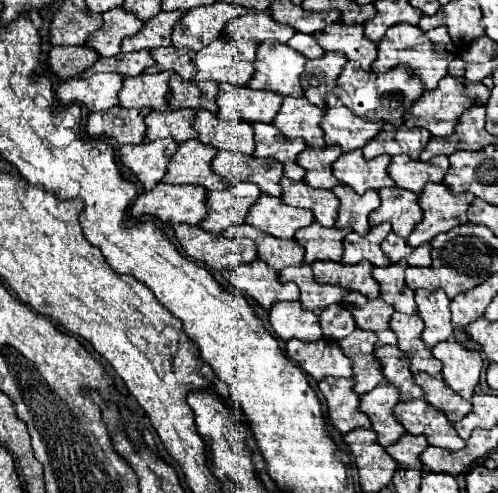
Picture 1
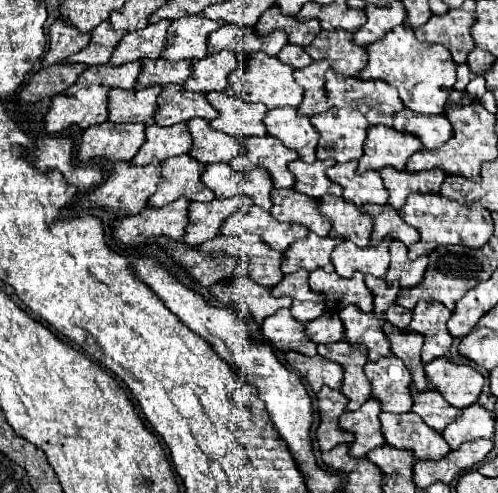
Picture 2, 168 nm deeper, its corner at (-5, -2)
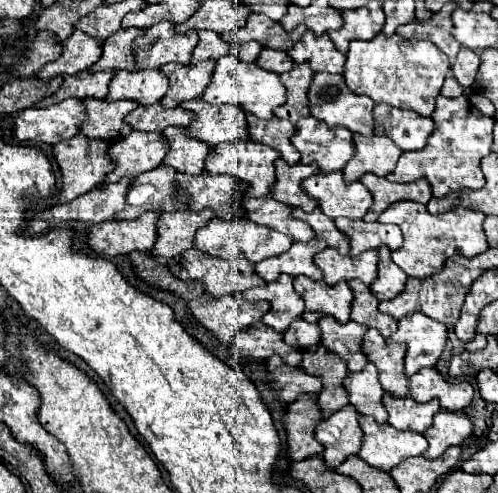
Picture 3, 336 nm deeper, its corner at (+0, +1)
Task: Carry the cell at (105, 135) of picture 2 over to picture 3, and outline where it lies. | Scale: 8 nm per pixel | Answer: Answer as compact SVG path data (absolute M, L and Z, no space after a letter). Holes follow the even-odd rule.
M75 135L69 141L61 141L61 143L53 145L53 155L55 155L59 171L63 175L63 185L61 185L61 191L57 195L59 203L67 203L67 201L77 199L79 195L95 189L105 179L105 175L113 167L113 165L109 165L107 147L109 145L105 141L89 141L81 135Z

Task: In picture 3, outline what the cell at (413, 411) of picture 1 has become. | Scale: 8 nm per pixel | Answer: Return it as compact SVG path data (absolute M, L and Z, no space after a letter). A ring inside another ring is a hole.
M361 417L359 425L363 431L363 443L357 457L375 469L389 471L393 465L397 465L397 461L421 455L425 451L427 443L419 433L399 431L387 423L377 425L373 417Z

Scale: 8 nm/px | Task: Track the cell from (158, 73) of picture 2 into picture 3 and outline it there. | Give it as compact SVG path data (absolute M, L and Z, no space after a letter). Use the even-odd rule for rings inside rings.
M159 69L145 71L117 71L109 83L105 101L135 101L139 105L153 105L165 95L165 77Z

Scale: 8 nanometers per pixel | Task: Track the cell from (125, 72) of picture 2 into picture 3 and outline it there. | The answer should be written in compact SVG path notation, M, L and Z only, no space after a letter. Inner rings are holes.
M81 71L81 73L75 73L71 77L65 77L59 91L39 103L35 103L35 107L49 107L49 105L55 105L67 97L75 97L75 99L87 99L87 97L93 97L93 99L105 99L105 93L107 93L107 85L109 81L113 79L113 71L97 71L97 73L87 73L87 71Z

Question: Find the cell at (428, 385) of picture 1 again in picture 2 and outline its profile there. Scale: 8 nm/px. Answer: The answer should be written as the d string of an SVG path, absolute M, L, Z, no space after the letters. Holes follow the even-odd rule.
M412 388L412 398L412 412L416 412L428 426L438 432L442 432L450 422L454 422L462 414L462 410L454 408L452 404L446 404L446 400L442 400L442 394L436 388L428 388L426 392L418 392L416 388Z

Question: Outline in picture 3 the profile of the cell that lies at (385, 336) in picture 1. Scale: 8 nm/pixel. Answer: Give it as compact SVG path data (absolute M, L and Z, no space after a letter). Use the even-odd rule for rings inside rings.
M323 317L319 321L319 329L321 329L321 345L331 353L339 355L347 363L349 373L357 373L367 365L365 355L361 353L361 337L365 335L367 327L357 325L353 321L337 325L333 317Z

